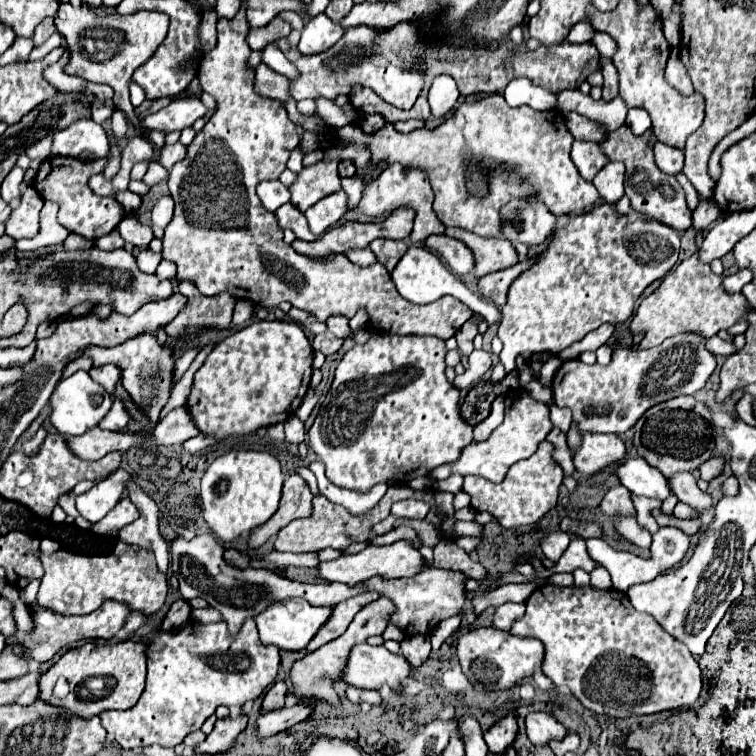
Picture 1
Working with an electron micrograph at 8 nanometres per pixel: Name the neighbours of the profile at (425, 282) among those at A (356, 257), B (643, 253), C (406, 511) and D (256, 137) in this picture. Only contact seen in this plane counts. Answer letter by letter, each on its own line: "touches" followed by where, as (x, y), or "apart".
A: apart
B: touches (501, 314)
C: apart
D: touches (428, 303)

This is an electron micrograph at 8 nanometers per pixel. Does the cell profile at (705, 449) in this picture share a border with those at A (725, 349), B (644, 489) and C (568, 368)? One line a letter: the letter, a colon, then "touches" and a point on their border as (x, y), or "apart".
A: apart
B: touches (650, 464)
C: touches (659, 403)

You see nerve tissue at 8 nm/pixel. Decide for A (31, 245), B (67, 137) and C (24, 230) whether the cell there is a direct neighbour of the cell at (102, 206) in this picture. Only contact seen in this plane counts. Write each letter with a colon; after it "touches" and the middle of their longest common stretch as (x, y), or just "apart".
A: touches (57, 214)
B: touches (65, 156)
C: touches (38, 192)

